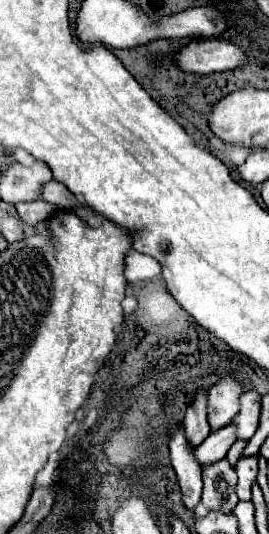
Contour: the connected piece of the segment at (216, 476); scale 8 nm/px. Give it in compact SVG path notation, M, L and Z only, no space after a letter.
M220 459L216 463L210 463L202 469L202 501L200 507L210 511L210 509L220 509L220 511L232 511L234 505L238 503L236 497L236 471L228 463L228 459Z

